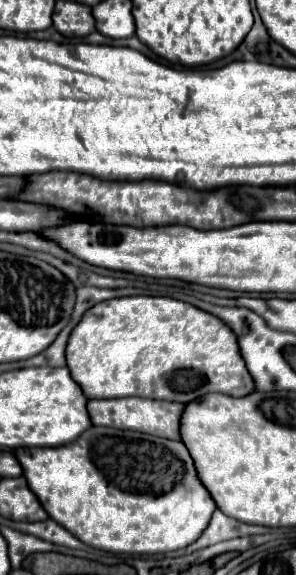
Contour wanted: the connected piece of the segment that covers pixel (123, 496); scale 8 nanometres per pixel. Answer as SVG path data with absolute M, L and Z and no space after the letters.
M92 427L78 441L56 449L16 449L16 459L24 469L30 489L40 499L46 513L82 543L128 555L156 555L184 549L204 533L216 503L202 485L194 459L182 441L158 439L148 433L122 431L112 427Z

